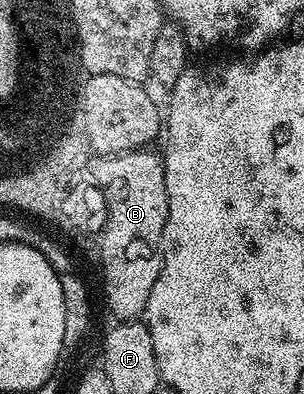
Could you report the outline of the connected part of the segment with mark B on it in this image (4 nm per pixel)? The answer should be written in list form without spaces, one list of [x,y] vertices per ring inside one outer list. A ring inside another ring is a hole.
[[[154,148],[135,149],[132,153],[117,153],[114,157],[99,157],[92,160],[91,175],[96,189],[99,190],[102,200],[105,202],[105,224],[101,230],[101,240],[99,245],[99,257],[103,260],[103,293],[107,296],[107,309],[115,316],[116,322],[133,321],[142,318],[147,312],[149,303],[149,291],[153,291],[153,283],[157,283],[157,275],[161,275],[163,266],[163,232],[167,222],[167,192],[165,191],[165,167],[163,166],[162,156],[158,152],[154,153]]]

